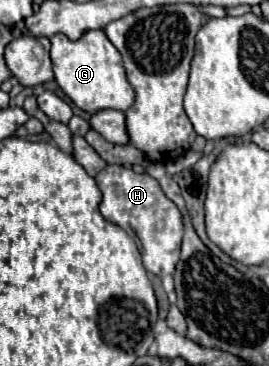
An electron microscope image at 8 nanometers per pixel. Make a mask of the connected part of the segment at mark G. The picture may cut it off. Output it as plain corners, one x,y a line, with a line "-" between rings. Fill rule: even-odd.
91,30
81,40
73,42
63,34
51,38
51,60
59,88
71,98
71,102
95,114
99,110
121,110
125,112
135,102
135,90
131,88
119,50
107,40
103,30

